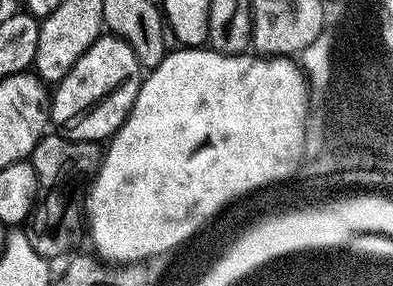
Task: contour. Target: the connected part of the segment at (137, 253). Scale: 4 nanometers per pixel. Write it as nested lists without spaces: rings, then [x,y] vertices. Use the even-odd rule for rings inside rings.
[[[172,49],[169,50],[168,54],[164,56],[162,62],[154,68],[151,68],[143,76],[140,92],[138,97],[134,101],[134,105],[130,109],[130,113],[126,117],[126,121],[122,126],[116,130],[116,134],[112,136],[111,139],[107,140],[106,150],[103,152],[100,161],[100,170],[96,172],[90,186],[86,191],[86,227],[87,230],[92,230],[92,243],[96,246],[95,252],[102,257],[120,262],[133,264],[138,263],[142,259],[146,259],[154,254],[160,254],[163,251],[171,252],[180,243],[186,242],[192,238],[198,231],[201,230],[209,221],[215,220],[217,216],[221,213],[220,207],[224,207],[227,203],[232,203],[235,201],[239,195],[248,195],[251,191],[256,191],[259,187],[268,187],[272,185],[280,185],[284,183],[284,180],[280,178],[281,173],[284,173],[287,177],[293,174],[290,169],[290,164],[296,163],[296,156],[298,154],[298,137],[300,132],[305,129],[305,123],[308,120],[308,110],[309,110],[309,82],[299,66],[291,58],[288,57],[265,57],[259,53],[245,53],[242,55],[223,55],[217,51],[211,49]]]

